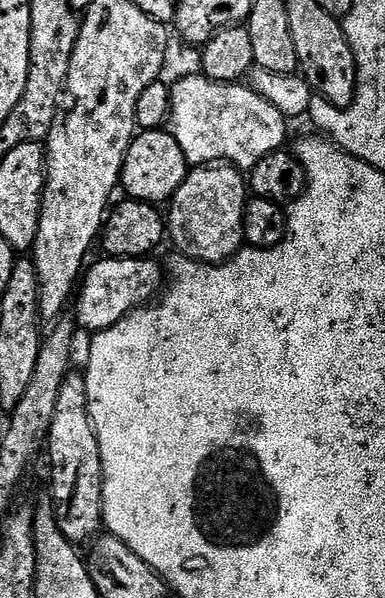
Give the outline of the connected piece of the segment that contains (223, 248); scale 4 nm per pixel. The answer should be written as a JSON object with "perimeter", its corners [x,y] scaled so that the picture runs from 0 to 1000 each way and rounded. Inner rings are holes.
{"perimeter":[[[491,283],[478,304],[442,333],[431,351],[431,385],[442,405],[478,423],[481,433],[501,438],[569,441],[623,423],[634,403],[634,346],[639,308],[577,308],[561,321],[509,321],[509,283]]]}

